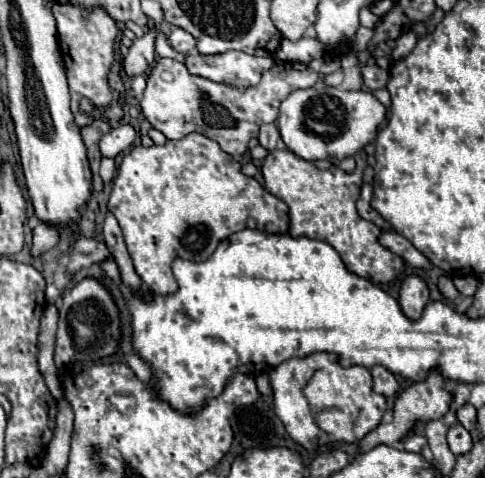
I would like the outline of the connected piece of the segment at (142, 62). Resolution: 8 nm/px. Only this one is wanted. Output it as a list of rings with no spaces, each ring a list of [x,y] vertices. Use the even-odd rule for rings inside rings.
[[[146,29],[142,37],[134,39],[134,45],[130,47],[126,59],[124,59],[124,69],[128,75],[144,75],[150,67],[150,61],[154,65],[154,55],[156,55],[156,49],[154,49],[154,43],[156,43],[156,35],[158,35],[158,29]]]

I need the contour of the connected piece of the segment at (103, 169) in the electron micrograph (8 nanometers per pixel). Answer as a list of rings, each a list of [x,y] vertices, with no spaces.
[[[102,159],[102,165],[100,165],[100,177],[102,177],[104,185],[108,185],[108,183],[112,181],[112,177],[114,177],[114,169],[116,169],[114,159]]]

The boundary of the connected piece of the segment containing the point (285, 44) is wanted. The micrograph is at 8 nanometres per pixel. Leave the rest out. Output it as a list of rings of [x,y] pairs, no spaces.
[[[304,37],[298,41],[290,41],[290,39],[282,39],[280,47],[276,49],[276,57],[282,61],[298,61],[298,63],[308,63],[312,59],[320,59],[324,57],[328,49],[324,49],[324,45],[320,45],[320,41],[316,41],[314,37]]]

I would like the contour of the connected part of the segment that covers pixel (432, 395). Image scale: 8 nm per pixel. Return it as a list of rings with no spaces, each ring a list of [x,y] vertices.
[[[432,371],[424,381],[410,385],[398,399],[394,405],[394,419],[392,423],[380,423],[374,431],[370,431],[362,441],[360,447],[362,451],[374,449],[376,445],[384,443],[384,445],[394,445],[396,441],[400,441],[408,429],[412,429],[412,425],[416,421],[428,421],[432,417],[444,417],[444,413],[448,413],[448,393],[444,393],[444,379],[440,377],[440,371]]]

